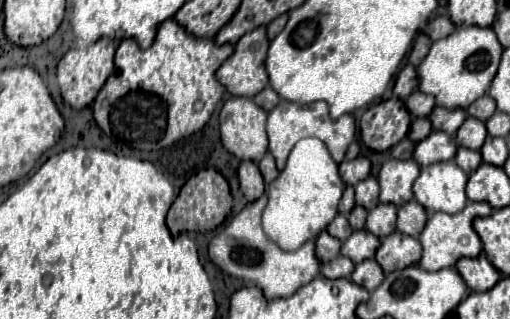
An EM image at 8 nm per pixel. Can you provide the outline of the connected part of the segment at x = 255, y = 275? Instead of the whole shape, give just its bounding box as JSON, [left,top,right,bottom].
[209,196,321,300]

